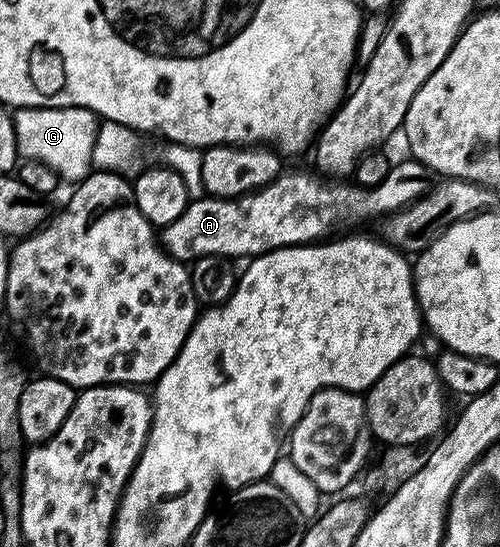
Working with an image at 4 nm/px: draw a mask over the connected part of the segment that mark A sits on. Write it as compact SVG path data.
M412 159L398 165L396 162L387 179L370 189L349 179L326 179L313 173L282 172L271 184L256 189L254 193L244 193L242 197L206 195L190 200L183 215L160 230L161 248L175 260L186 263L203 255L252 259L288 245L320 242L329 235L324 233L340 225L357 225L372 217L384 218L424 197L431 188L430 170L423 162Z

